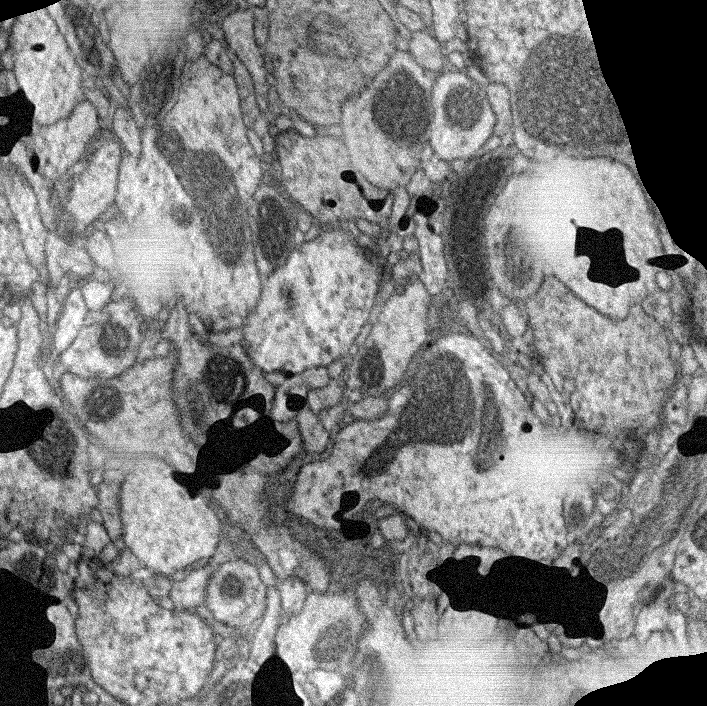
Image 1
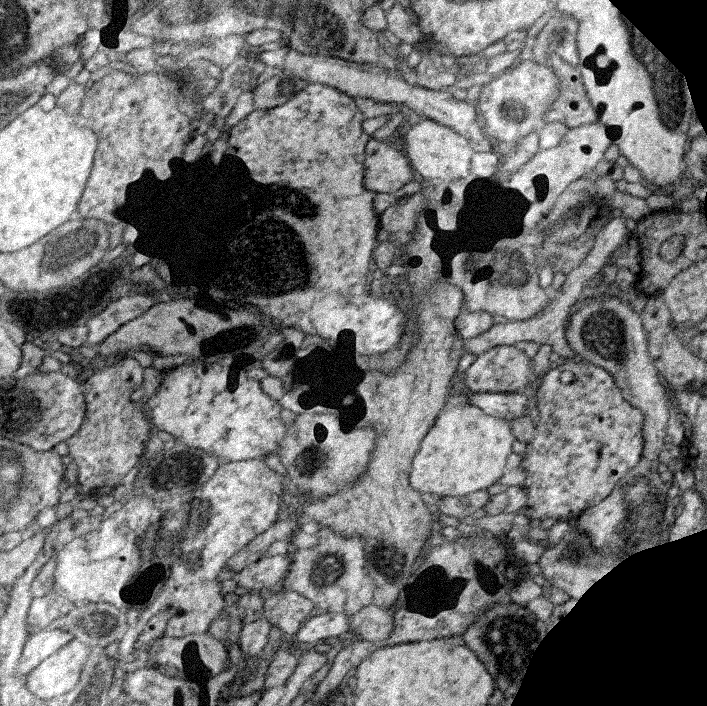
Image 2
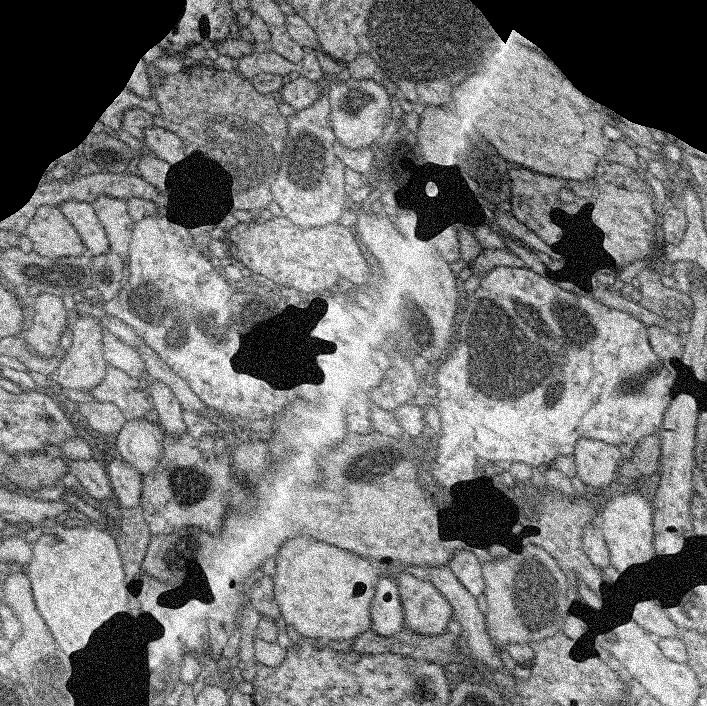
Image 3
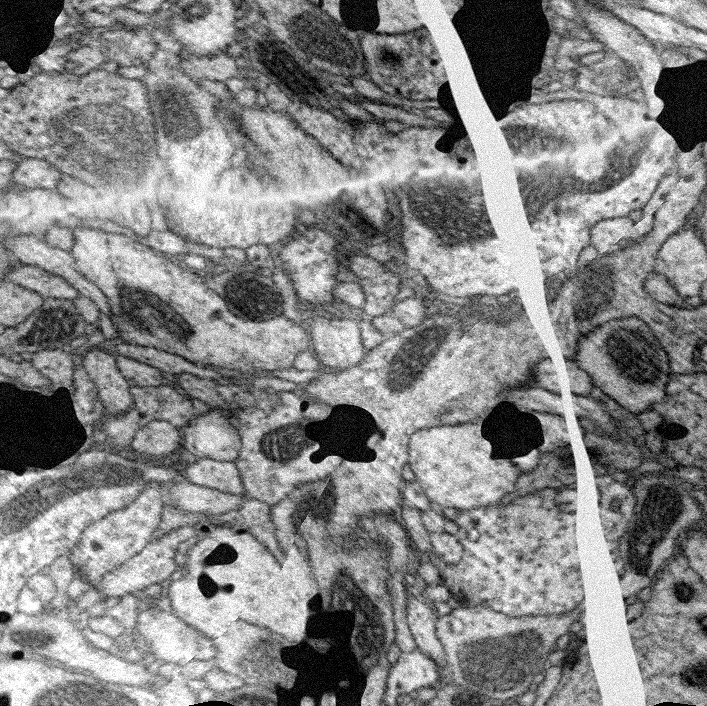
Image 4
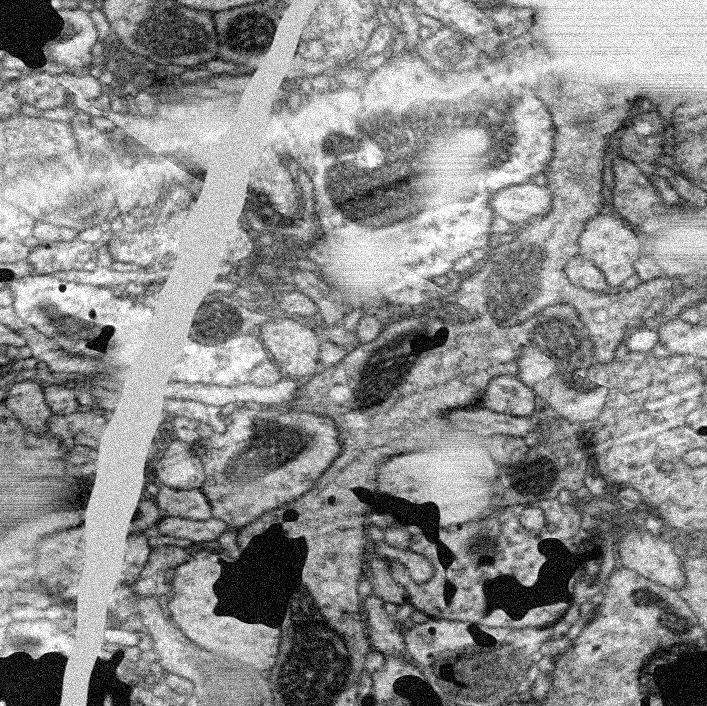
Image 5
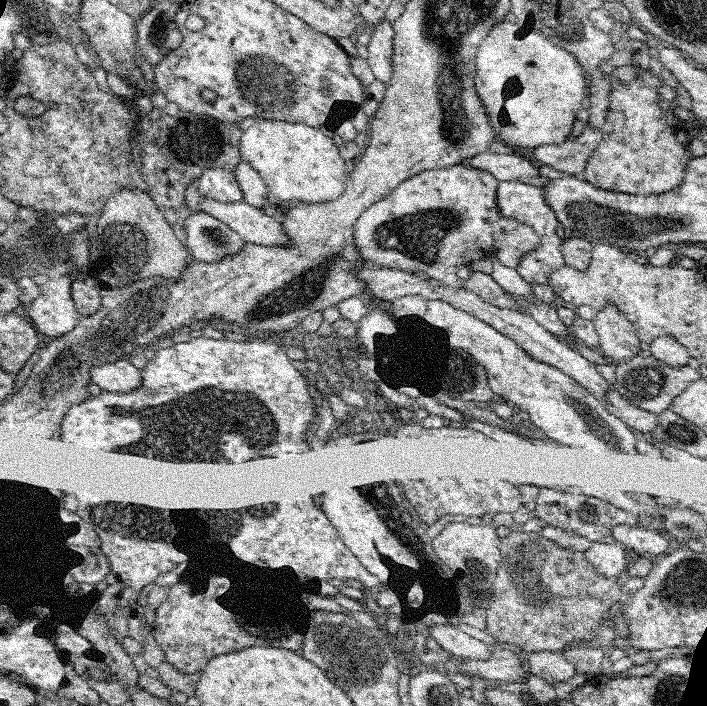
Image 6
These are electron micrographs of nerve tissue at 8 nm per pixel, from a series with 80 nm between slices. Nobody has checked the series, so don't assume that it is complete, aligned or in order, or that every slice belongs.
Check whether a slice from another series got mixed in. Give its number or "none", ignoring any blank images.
none

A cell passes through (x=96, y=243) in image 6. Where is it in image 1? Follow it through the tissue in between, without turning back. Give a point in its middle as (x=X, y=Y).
(x=321, y=637)

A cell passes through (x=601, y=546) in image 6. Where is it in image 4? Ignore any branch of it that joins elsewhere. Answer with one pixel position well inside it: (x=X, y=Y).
(x=30, y=174)

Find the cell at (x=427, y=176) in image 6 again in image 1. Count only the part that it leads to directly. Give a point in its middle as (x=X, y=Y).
(x=104, y=348)

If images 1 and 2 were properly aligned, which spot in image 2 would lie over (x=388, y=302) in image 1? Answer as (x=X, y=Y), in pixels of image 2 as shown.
(x=177, y=343)

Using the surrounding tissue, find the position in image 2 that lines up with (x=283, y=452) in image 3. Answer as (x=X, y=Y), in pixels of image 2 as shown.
(x=309, y=466)

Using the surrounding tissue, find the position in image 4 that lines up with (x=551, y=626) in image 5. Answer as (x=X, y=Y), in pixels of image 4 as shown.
(x=566, y=620)

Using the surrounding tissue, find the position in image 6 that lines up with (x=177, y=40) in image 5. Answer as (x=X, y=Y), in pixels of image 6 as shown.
(x=337, y=636)

